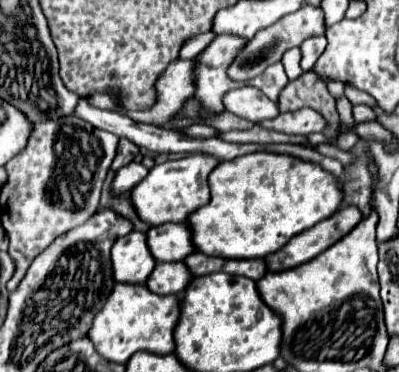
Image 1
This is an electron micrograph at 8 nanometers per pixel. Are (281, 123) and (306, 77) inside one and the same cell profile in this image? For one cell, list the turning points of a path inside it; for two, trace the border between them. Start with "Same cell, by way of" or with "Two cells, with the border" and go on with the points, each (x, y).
Two cells, with the border (280, 113), (296, 112), (301, 108), (315, 109), (325, 119), (326, 126), (323, 130), (323, 133)

